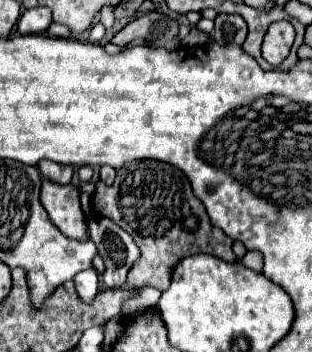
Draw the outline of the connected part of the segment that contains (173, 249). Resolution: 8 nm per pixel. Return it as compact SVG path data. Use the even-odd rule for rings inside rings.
M134 160L132 164L126 164L118 170L112 186L102 182L96 184L92 204L100 216L112 218L128 234L132 234L138 248L142 250L142 258L136 260L128 274L126 288L154 286L164 292L170 284L172 266L190 254L204 252L214 254L226 262L236 260L230 236L220 232L218 242L204 204L194 196L188 178L178 168L172 168L172 164L160 160ZM192 216L196 218L196 228L186 220Z

